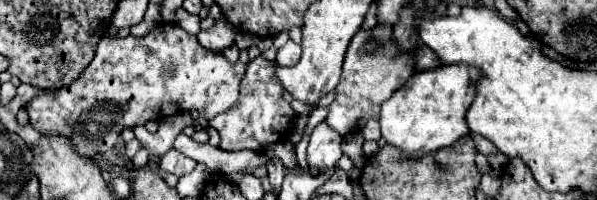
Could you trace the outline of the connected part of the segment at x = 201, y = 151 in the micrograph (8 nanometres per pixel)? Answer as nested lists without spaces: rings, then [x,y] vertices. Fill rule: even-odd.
[[[179,134],[175,138],[175,150],[183,152],[185,156],[193,158],[195,162],[203,162],[207,164],[207,168],[211,170],[217,170],[217,172],[223,172],[223,174],[231,174],[235,170],[243,170],[253,166],[266,165],[267,161],[263,154],[259,152],[251,152],[251,150],[239,150],[239,152],[225,152],[221,148],[213,148],[211,144],[197,144],[193,138],[185,136],[185,134]]]

